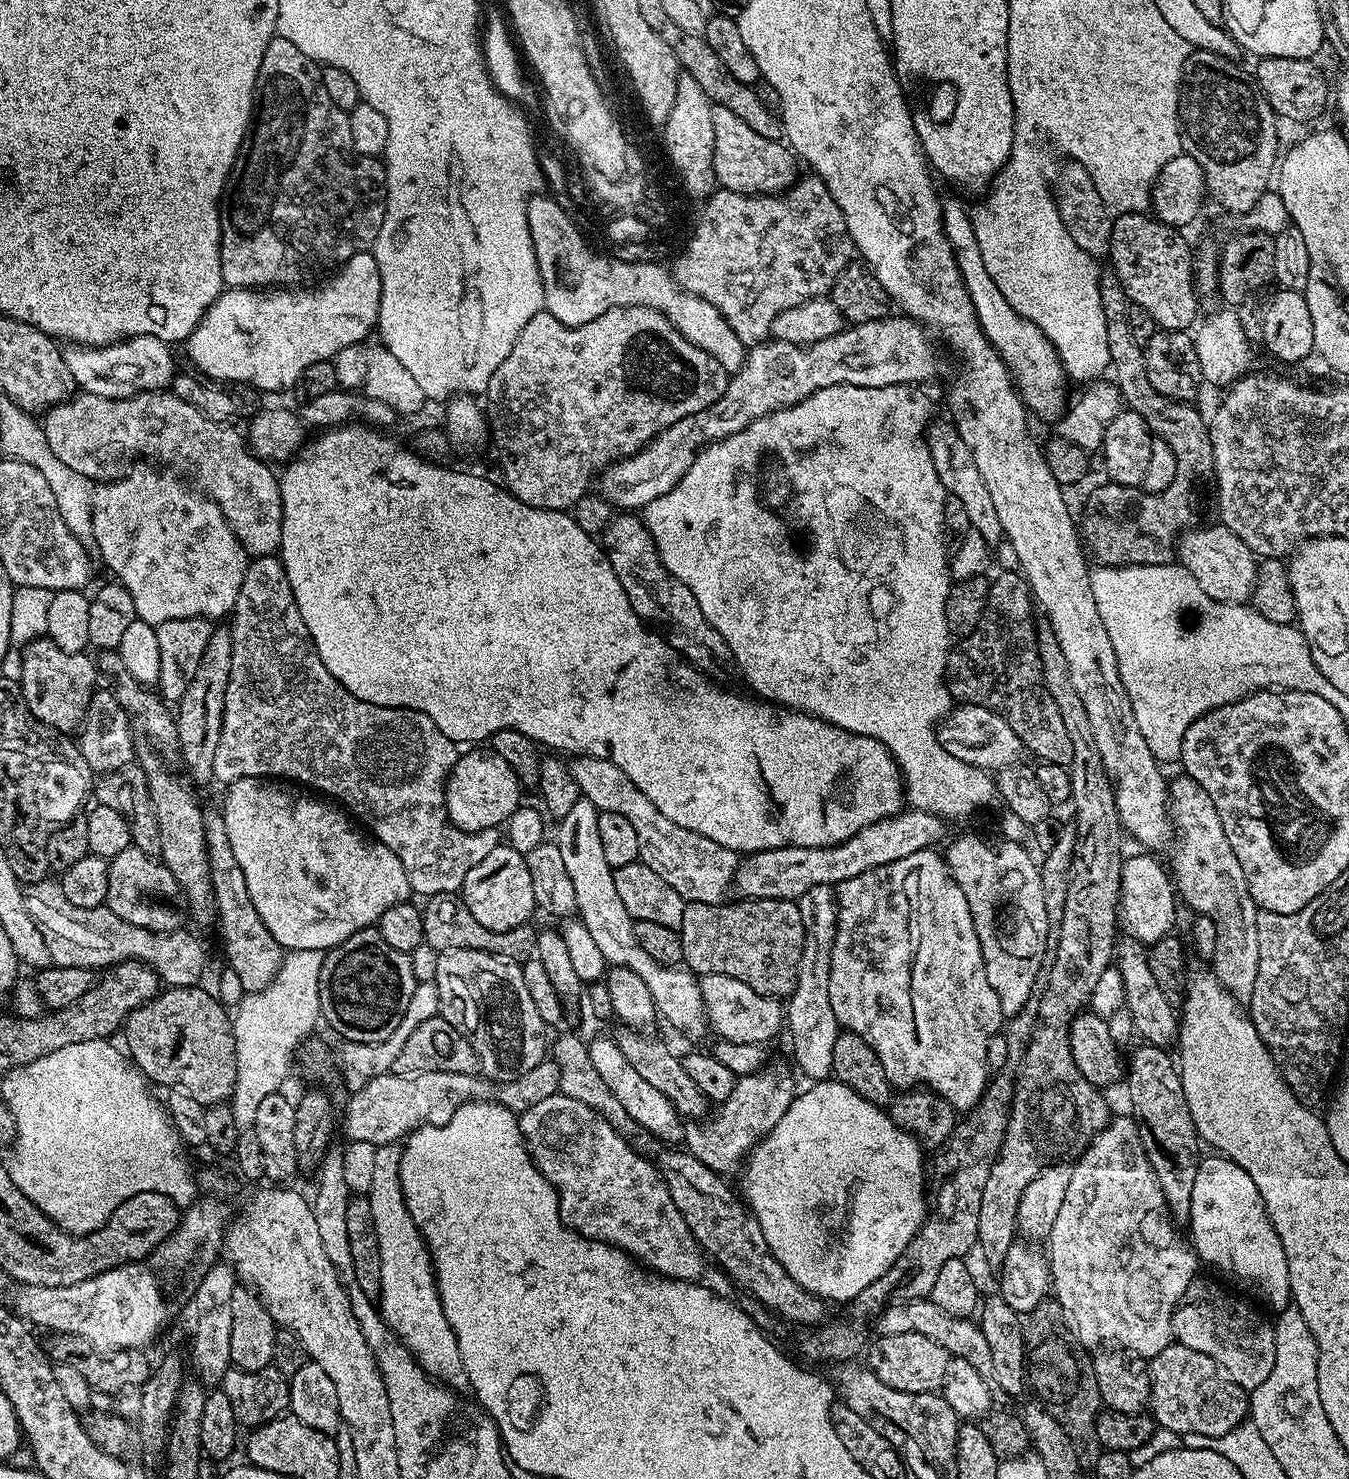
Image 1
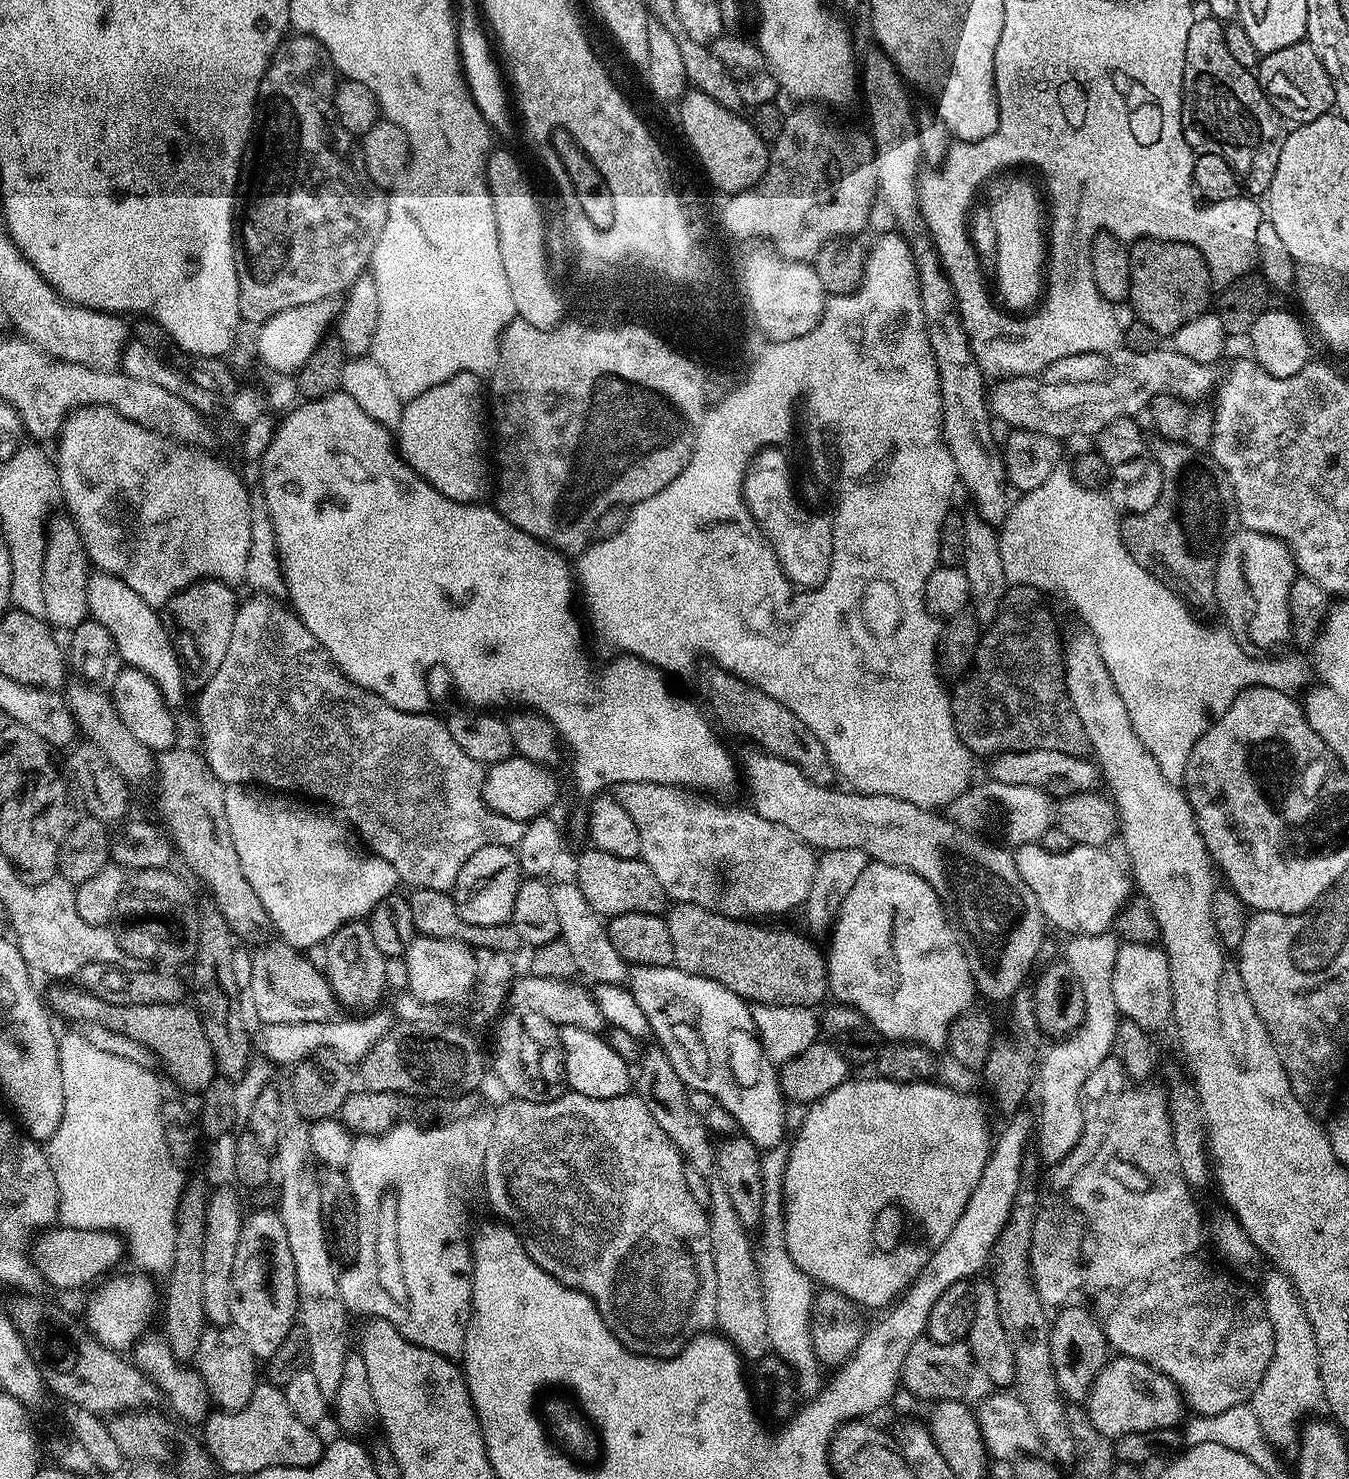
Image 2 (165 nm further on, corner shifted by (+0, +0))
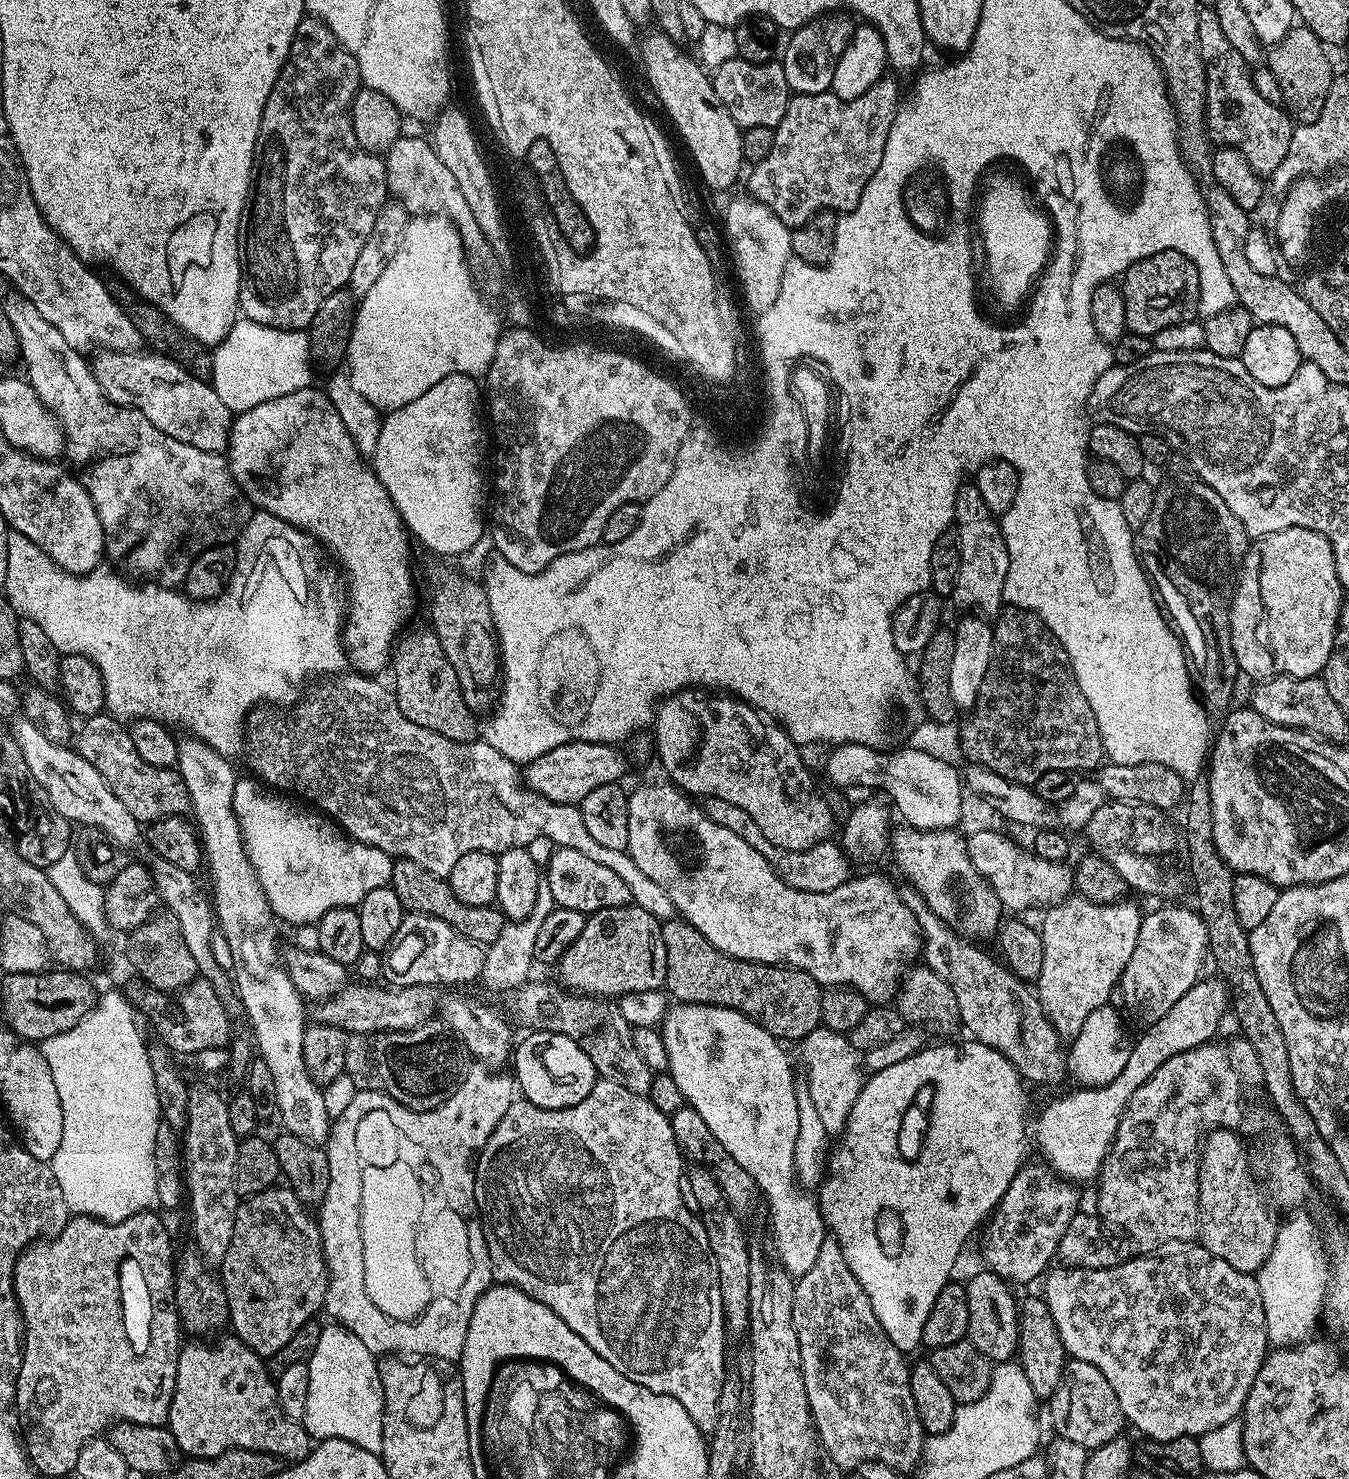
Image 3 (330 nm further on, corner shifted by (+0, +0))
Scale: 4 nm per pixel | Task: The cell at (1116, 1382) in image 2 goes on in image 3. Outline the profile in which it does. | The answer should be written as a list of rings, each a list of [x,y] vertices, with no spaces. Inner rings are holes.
[[[1069,1359],[1064,1369],[1064,1380],[1066,1388],[1068,1384],[1068,1397],[1064,1400],[1064,1413],[1056,1424],[1060,1431],[1057,1433],[1089,1450],[1117,1439],[1123,1433],[1120,1431],[1126,1428],[1126,1421],[1110,1382],[1106,1382],[1106,1374],[1096,1366],[1090,1366],[1090,1362]]]

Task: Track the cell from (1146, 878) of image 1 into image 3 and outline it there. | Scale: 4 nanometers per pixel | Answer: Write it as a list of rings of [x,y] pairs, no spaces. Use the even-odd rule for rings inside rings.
[[[980,828],[973,836],[967,837],[970,862],[978,874],[988,881],[988,885],[998,894],[1005,909],[1013,908],[1020,914],[1023,908],[1036,908],[1039,904],[1051,906],[1061,904],[1074,892],[1074,872],[1067,863],[1055,864],[1038,858],[1031,851],[1019,848],[1008,836],[995,832],[992,828]]]

